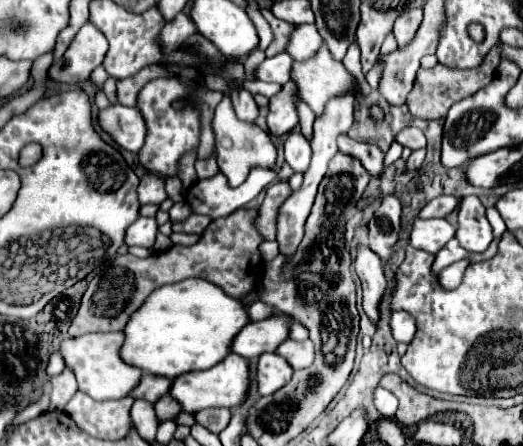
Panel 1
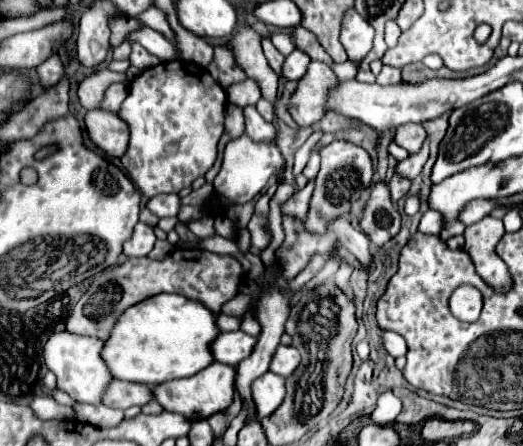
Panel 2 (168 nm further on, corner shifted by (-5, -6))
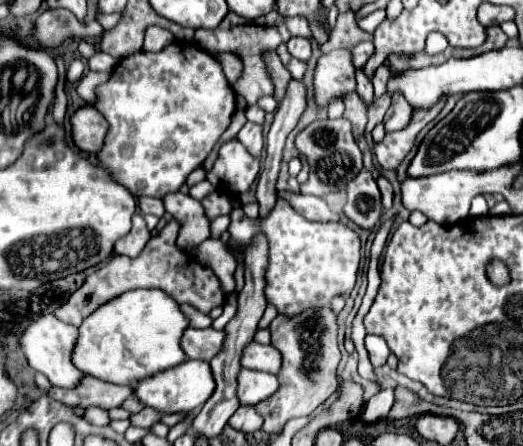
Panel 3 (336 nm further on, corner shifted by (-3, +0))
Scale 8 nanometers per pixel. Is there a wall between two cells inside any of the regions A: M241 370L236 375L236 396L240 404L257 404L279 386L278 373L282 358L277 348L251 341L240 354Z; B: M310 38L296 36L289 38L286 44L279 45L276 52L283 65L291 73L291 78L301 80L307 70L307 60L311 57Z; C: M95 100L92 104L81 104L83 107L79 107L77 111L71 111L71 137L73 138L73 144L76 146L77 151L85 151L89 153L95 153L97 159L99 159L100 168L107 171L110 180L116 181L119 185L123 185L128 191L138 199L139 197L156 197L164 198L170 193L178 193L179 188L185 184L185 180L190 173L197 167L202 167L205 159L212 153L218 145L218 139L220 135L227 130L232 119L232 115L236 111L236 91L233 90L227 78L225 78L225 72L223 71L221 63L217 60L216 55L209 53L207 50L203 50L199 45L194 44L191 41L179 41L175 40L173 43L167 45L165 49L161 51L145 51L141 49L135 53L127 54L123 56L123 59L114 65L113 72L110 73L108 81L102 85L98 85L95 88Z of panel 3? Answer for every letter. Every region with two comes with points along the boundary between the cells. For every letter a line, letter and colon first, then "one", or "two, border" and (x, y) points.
A: two, border (242, 368), (259, 370), (275, 374)
B: two, border (286, 44), (286, 48), (294, 56), (305, 62)
C: two, border (92, 104), (107, 124), (107, 130), (102, 143), (95, 151), (96, 153)

